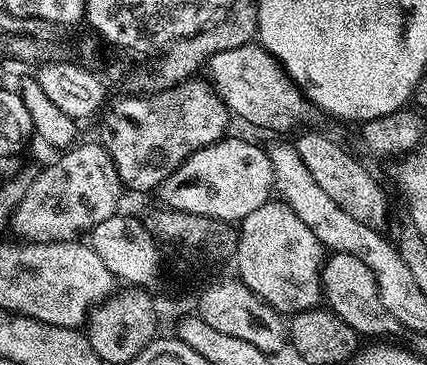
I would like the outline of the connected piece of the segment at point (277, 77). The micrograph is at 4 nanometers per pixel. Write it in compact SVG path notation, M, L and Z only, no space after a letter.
M258 43L221 51L206 62L205 69L211 72L209 81L215 92L238 120L240 117L259 129L276 129L279 132L276 134L283 135L286 129L294 127L295 117L303 113L305 98L302 88L291 80L278 59Z

